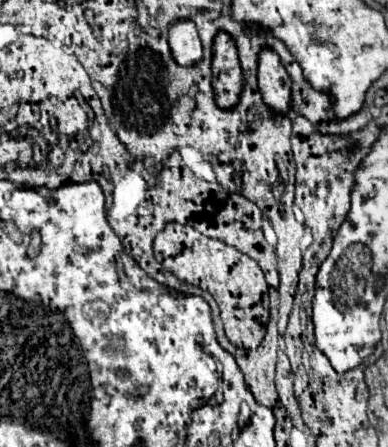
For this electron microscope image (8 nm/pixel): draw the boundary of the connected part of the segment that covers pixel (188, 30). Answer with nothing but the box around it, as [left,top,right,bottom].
[169,19,201,65]

